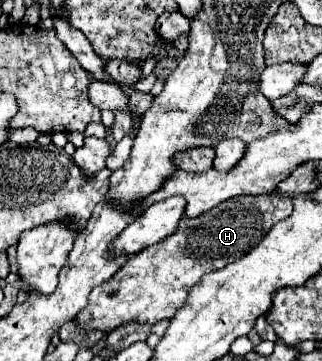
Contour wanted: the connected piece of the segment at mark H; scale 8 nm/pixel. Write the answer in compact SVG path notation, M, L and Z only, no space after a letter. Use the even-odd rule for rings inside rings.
M275 192L269 196L237 196L221 202L221 206L215 206L209 214L181 218L177 232L165 238L161 246L153 246L153 250L145 250L145 254L135 254L109 282L99 284L89 294L89 304L77 314L75 322L81 324L79 328L83 332L107 332L129 322L155 324L171 318L171 314L185 304L189 286L215 268L215 258L241 258L261 242L273 224L285 220L291 210L289 196Z

